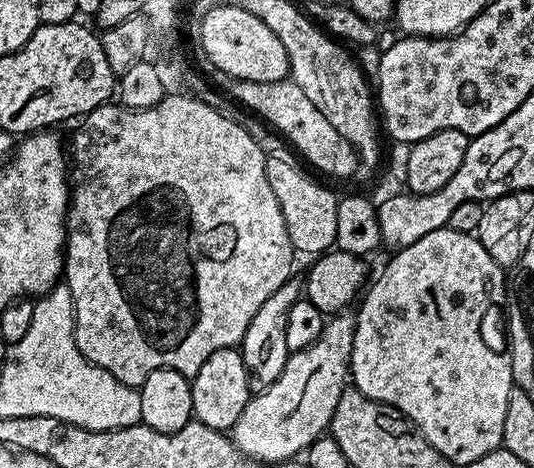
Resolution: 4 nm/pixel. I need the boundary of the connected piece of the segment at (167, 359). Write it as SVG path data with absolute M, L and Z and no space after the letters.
M170 92L155 107L146 109L127 109L120 103L100 105L85 114L73 137L71 177L75 184L71 189L69 214L65 217L63 283L71 291L75 307L75 343L88 361L128 385L139 387L151 371L160 369L179 371L179 375L191 379L215 351L240 346L259 307L294 276L295 250L287 235L287 223L283 223L283 211L279 211L279 199L275 199L275 191L267 183L267 154L259 149L240 120L232 121L224 115L222 110L213 109L195 96Z

